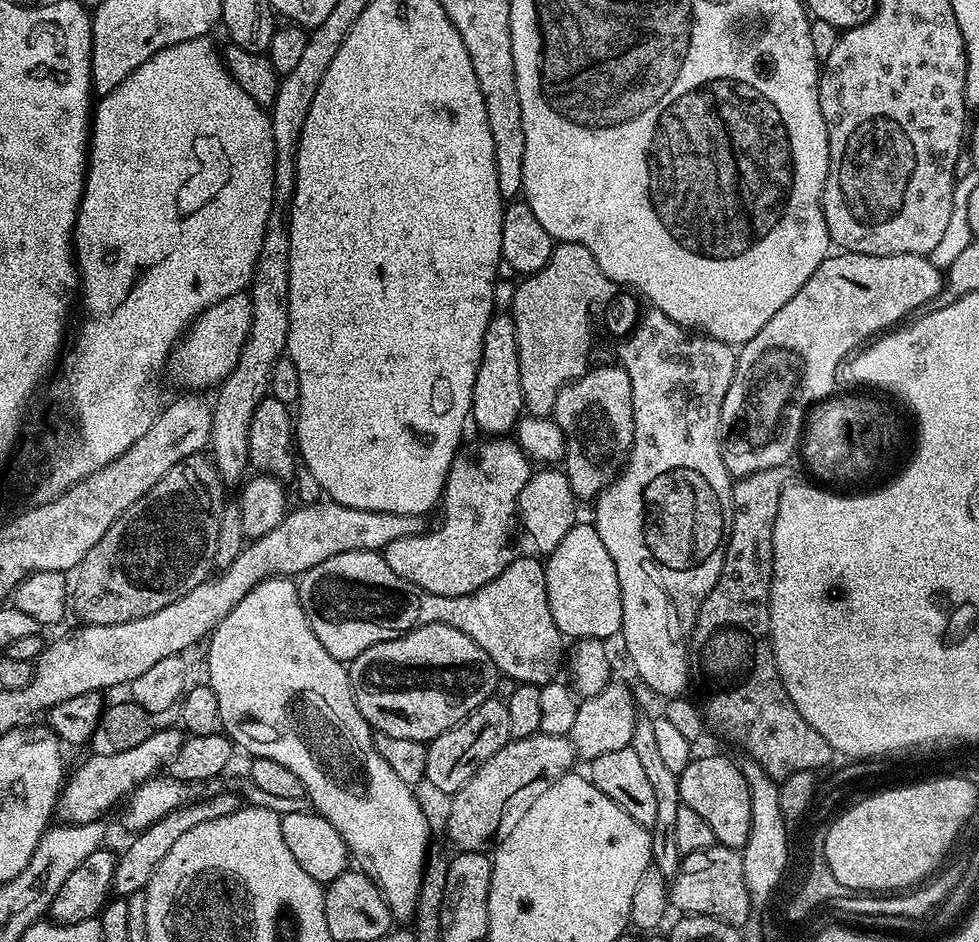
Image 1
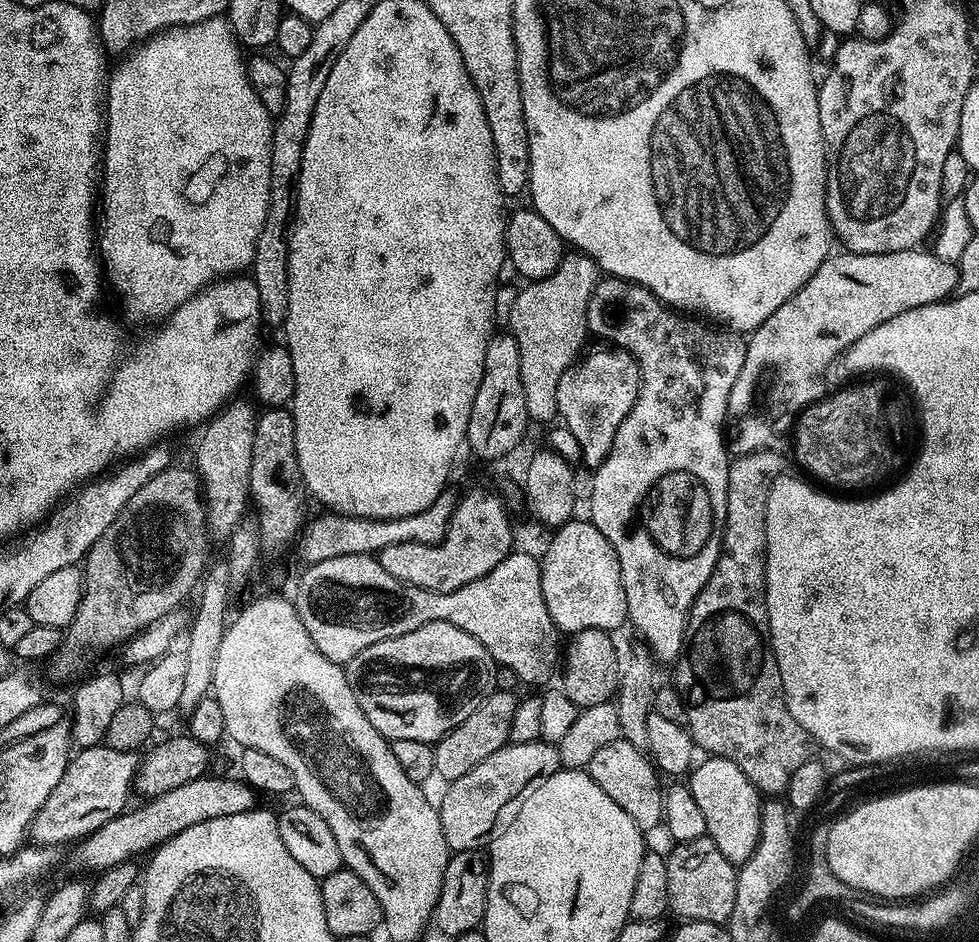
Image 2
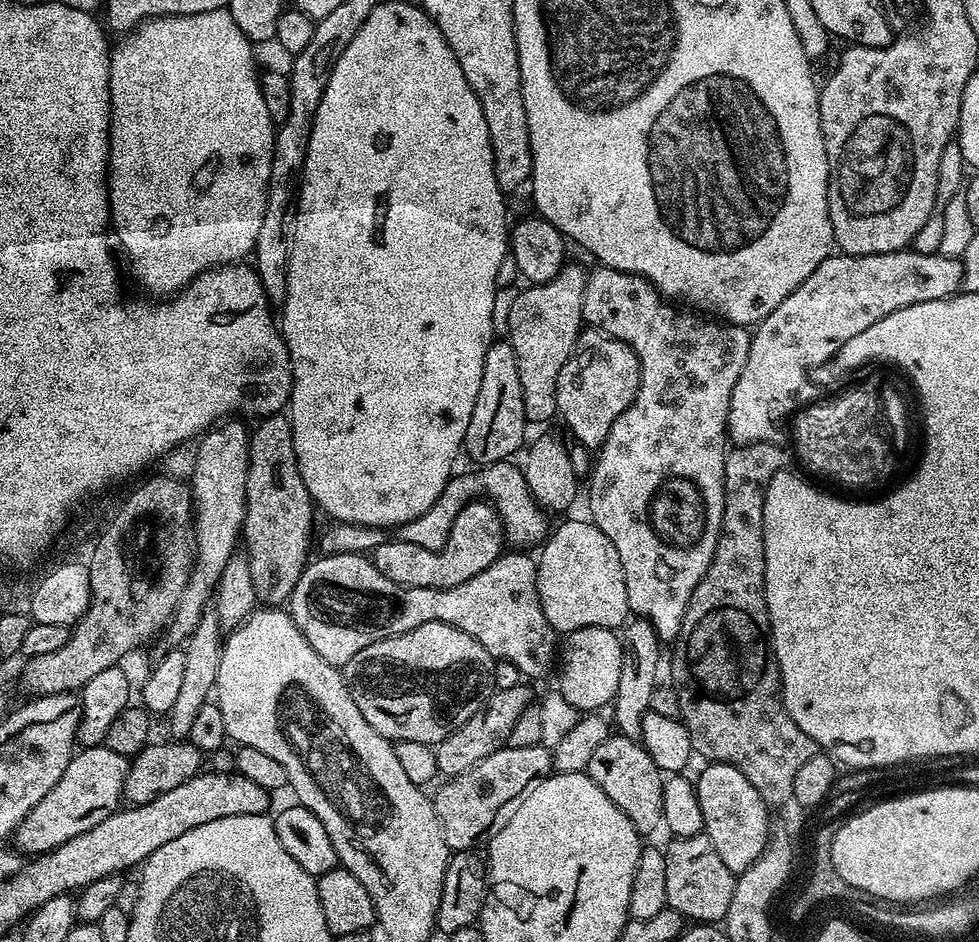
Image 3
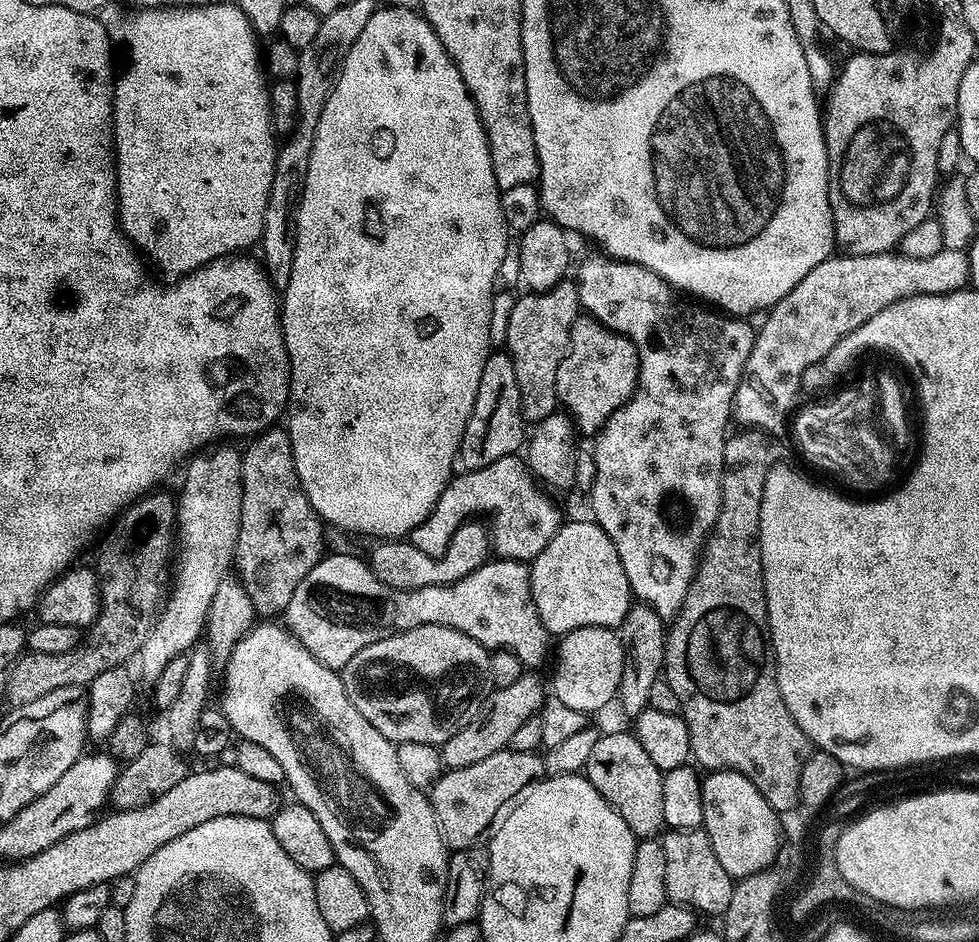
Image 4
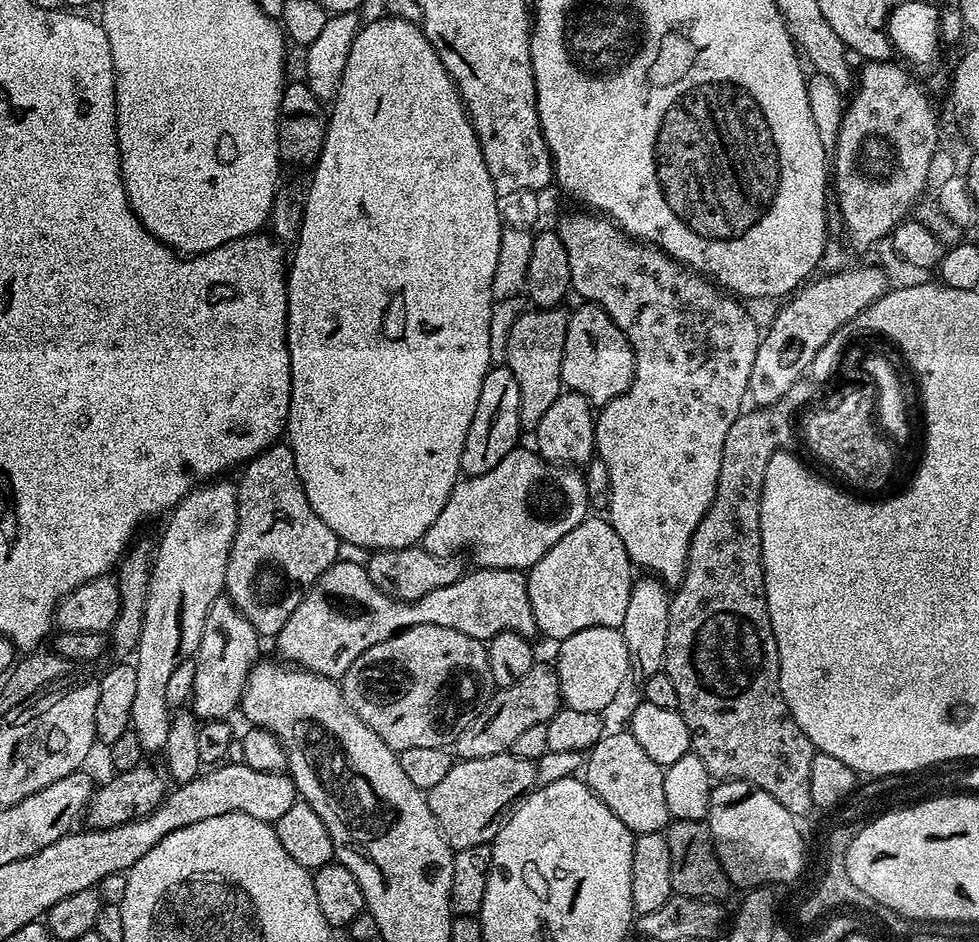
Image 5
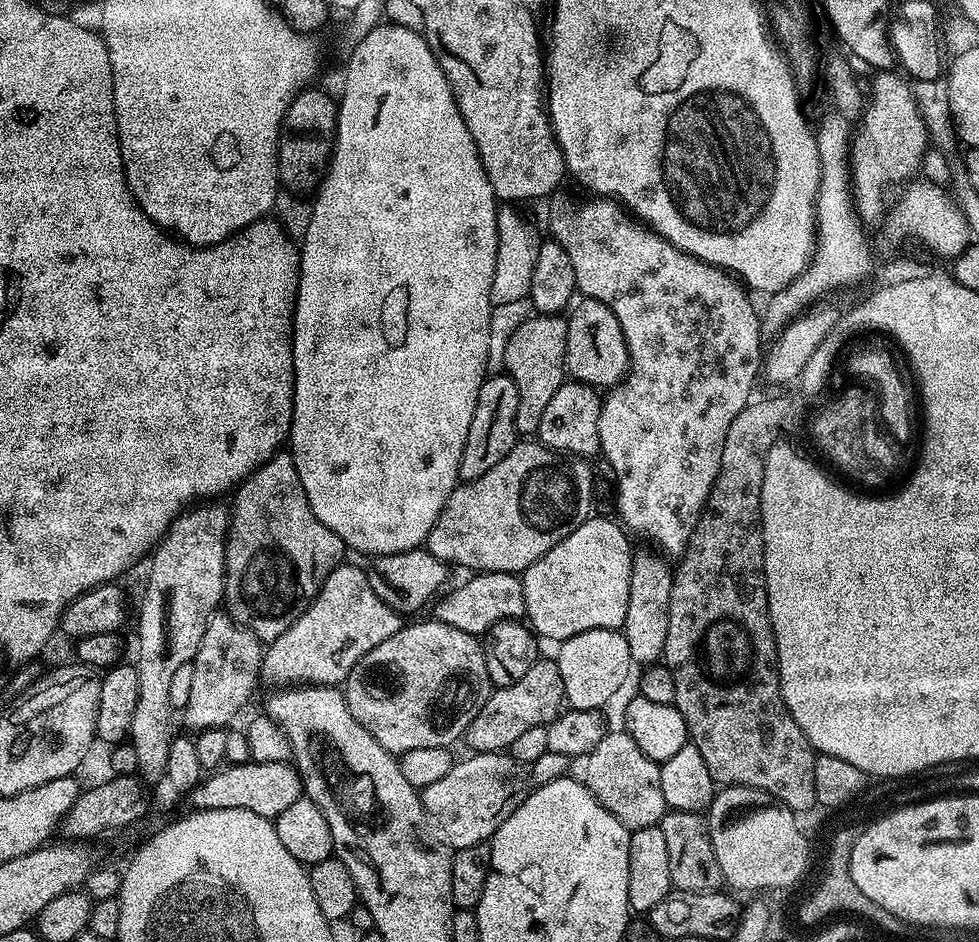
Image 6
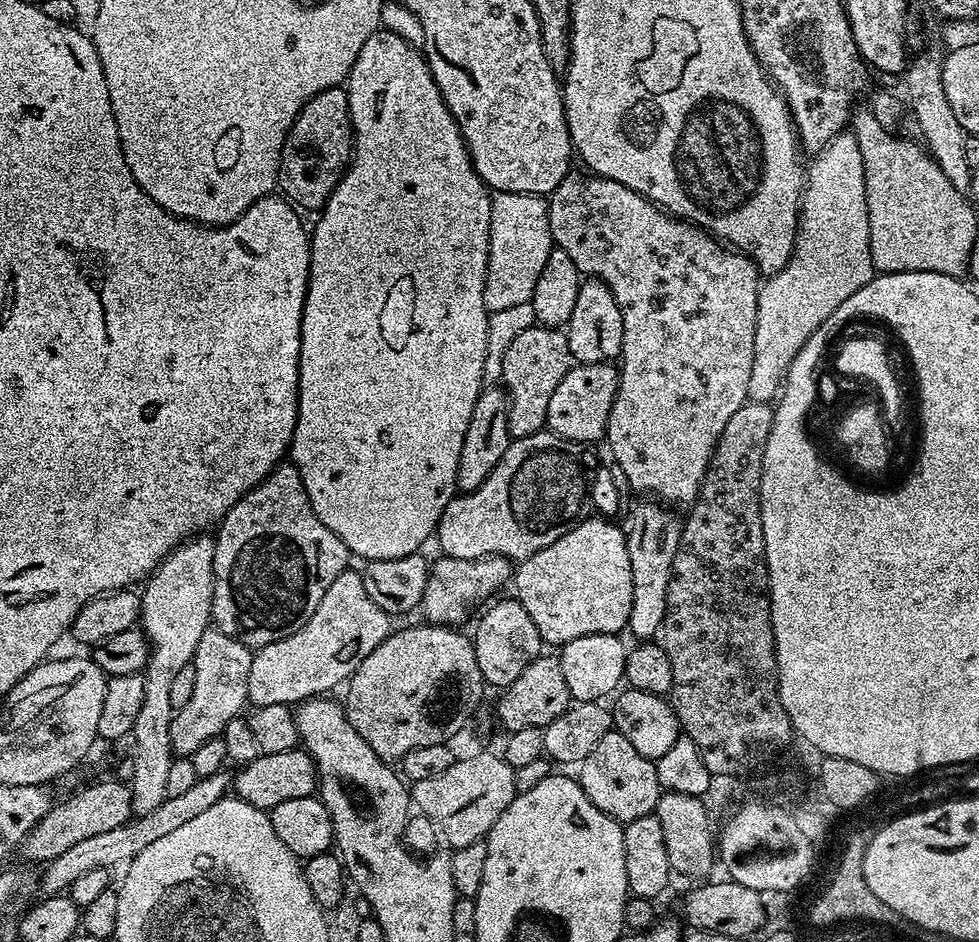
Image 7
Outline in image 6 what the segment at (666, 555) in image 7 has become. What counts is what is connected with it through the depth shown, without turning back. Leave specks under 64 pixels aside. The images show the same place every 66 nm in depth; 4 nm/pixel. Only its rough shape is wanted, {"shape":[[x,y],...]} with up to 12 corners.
{"shape":[[632,557],[622,633],[633,661],[664,655],[673,569]]}

